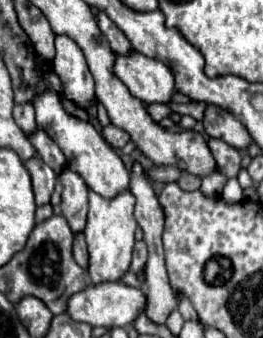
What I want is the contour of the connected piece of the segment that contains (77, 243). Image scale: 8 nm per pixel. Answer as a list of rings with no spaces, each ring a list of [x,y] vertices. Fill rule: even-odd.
[[[83,232],[75,234],[75,240],[73,240],[73,258],[75,258],[75,262],[81,268],[87,268],[87,246],[85,246],[85,240],[83,240]]]

